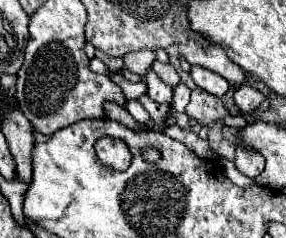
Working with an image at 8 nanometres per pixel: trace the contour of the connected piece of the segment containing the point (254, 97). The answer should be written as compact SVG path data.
M241 85L235 91L235 103L243 113L253 113L261 107L261 103L265 101L265 95L249 85Z

